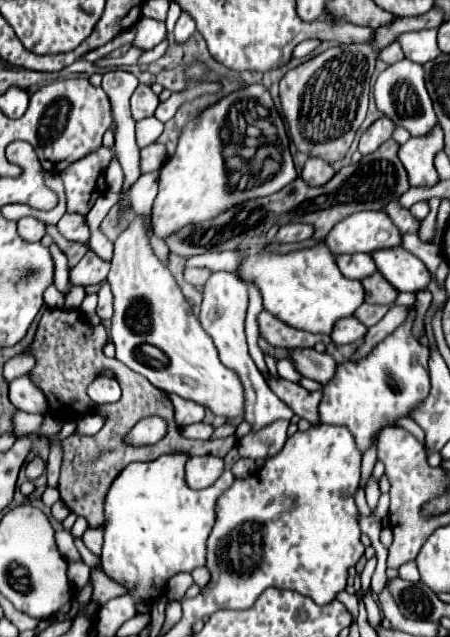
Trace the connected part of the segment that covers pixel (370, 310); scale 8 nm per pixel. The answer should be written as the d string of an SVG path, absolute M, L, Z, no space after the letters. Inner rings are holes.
M362 304L356 312L354 312L354 316L364 324L364 326L374 326L384 314L386 314L386 306L374 306L374 304Z

